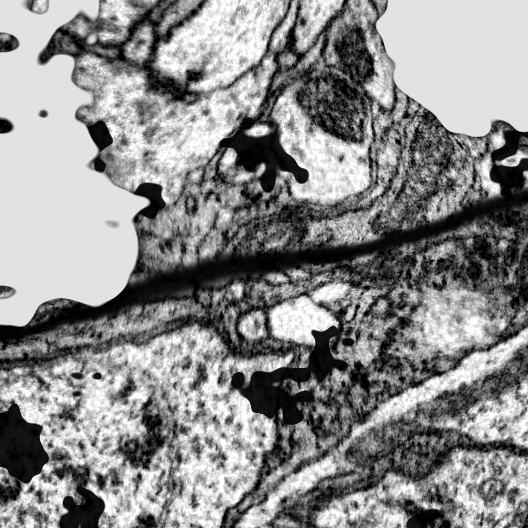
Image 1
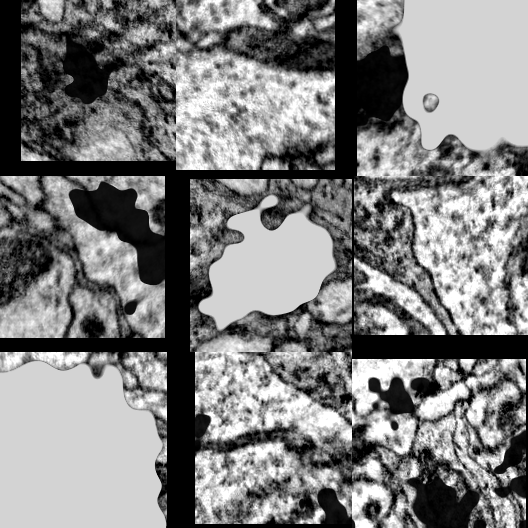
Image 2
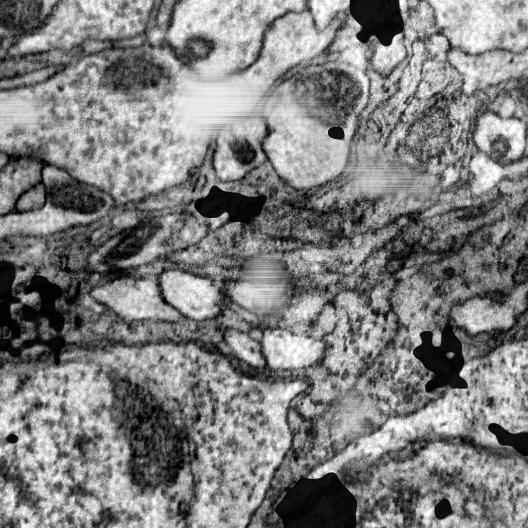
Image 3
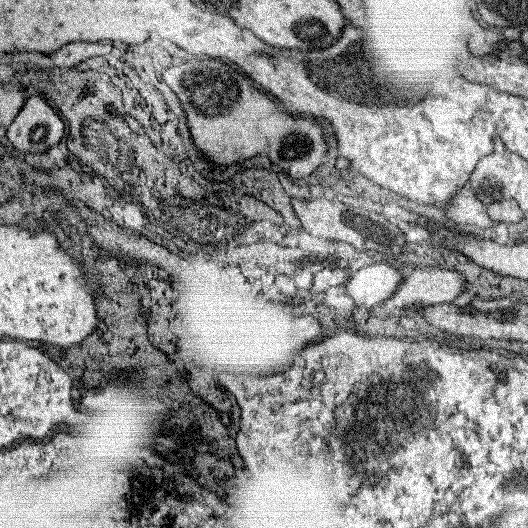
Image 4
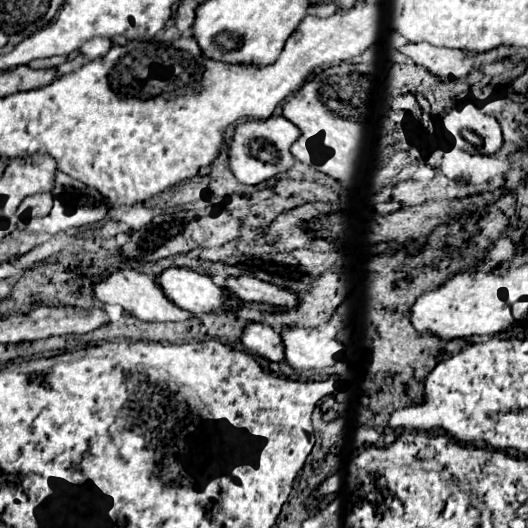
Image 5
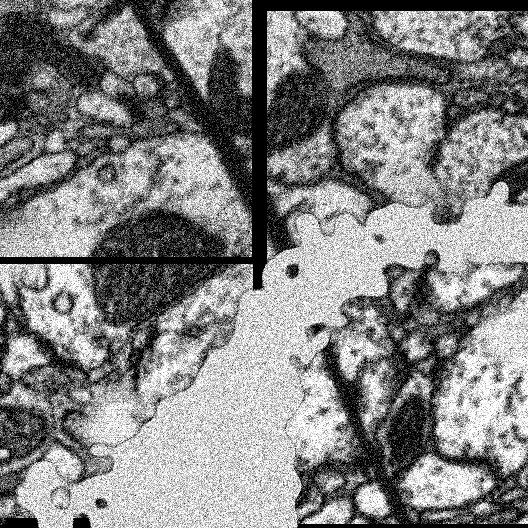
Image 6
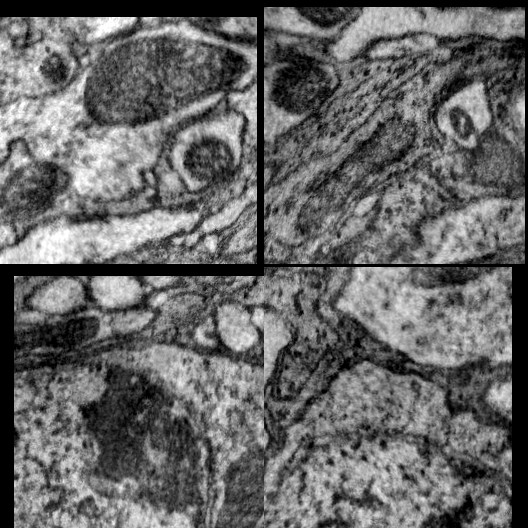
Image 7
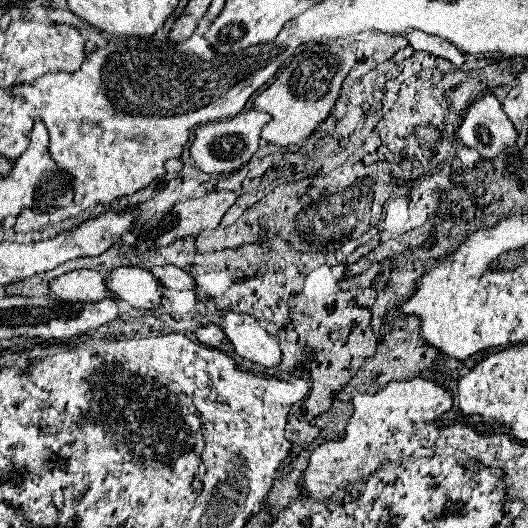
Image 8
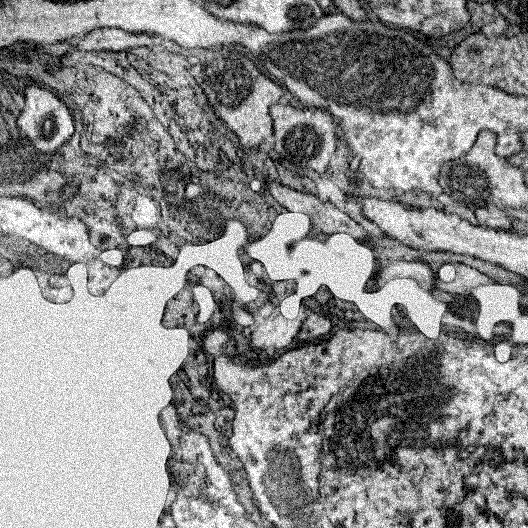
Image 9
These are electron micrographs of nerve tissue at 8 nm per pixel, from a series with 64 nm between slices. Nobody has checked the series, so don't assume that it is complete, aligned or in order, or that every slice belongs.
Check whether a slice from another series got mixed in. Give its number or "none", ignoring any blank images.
6

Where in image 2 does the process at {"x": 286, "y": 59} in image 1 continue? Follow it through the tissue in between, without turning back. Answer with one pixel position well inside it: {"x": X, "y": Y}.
{"x": 40, "y": 221}

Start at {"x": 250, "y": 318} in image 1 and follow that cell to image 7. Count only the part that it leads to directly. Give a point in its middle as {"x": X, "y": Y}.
{"x": 205, "y": 334}

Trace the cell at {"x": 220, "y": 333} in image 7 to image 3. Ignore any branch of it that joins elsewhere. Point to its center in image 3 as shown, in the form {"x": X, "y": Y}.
{"x": 284, "y": 350}

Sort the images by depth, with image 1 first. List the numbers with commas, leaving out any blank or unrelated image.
1, 2, 3, 5, 4, 8, 9, 7

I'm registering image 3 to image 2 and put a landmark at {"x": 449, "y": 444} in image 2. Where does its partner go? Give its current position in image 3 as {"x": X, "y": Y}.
{"x": 426, "y": 83}

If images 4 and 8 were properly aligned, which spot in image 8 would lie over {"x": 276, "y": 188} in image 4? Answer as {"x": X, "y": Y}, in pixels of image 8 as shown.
{"x": 249, "y": 184}

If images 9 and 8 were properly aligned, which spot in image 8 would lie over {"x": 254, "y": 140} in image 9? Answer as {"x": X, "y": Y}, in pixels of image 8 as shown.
{"x": 279, "y": 134}

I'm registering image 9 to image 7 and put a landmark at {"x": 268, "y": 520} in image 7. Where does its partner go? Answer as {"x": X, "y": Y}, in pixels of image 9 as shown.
{"x": 232, "y": 525}

